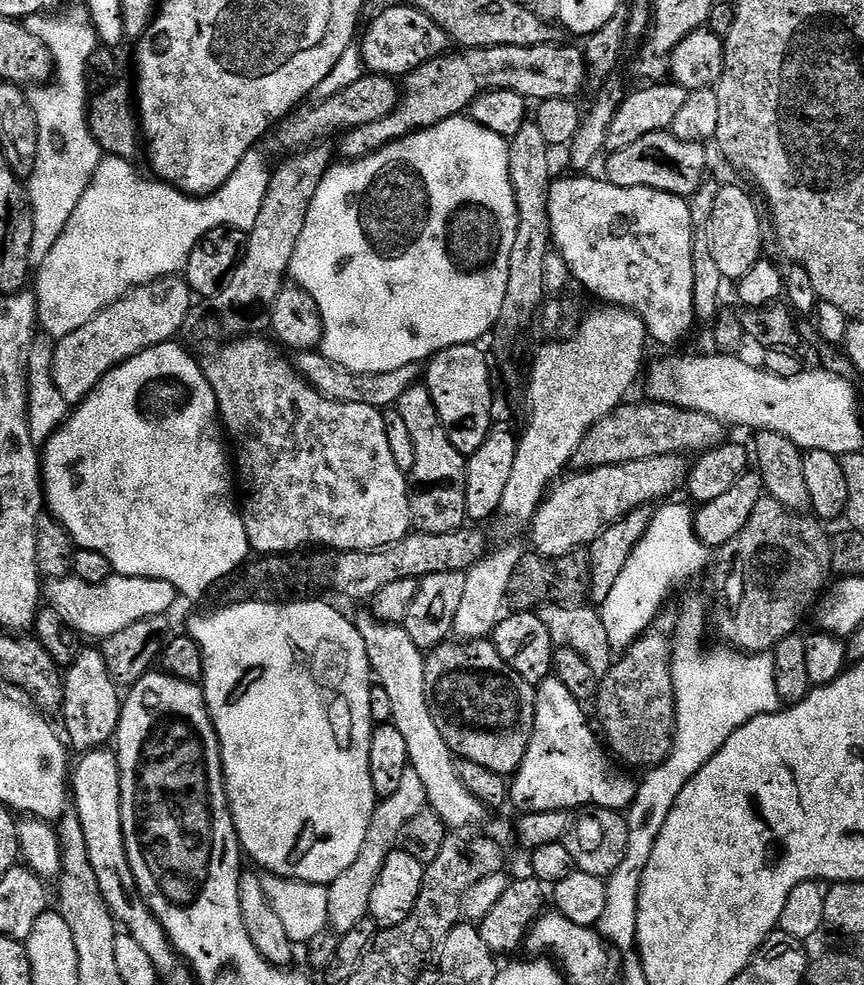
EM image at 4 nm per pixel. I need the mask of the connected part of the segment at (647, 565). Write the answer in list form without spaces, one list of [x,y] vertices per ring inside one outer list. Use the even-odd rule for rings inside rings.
[[[667,504],[660,506],[665,508],[655,509],[642,542],[634,546],[634,554],[630,554],[626,566],[622,566],[622,574],[618,574],[614,590],[610,590],[610,598],[599,605],[598,611],[602,622],[606,622],[606,634],[614,650],[628,649],[649,631],[668,595],[679,584],[694,579],[708,564],[710,550],[696,537],[693,509],[684,504]]]

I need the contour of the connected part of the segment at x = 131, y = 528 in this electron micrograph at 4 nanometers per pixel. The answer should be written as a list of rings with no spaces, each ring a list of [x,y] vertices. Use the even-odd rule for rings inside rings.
[[[169,342],[147,348],[134,358],[122,362],[105,374],[98,382],[98,386],[94,386],[92,393],[81,404],[71,409],[66,421],[42,447],[42,496],[46,501],[47,511],[55,520],[62,522],[62,526],[66,526],[77,549],[85,548],[102,554],[106,562],[110,562],[113,573],[122,576],[158,578],[162,582],[170,582],[170,586],[174,586],[183,599],[185,596],[188,600],[196,600],[207,588],[214,587],[223,576],[230,575],[240,563],[243,565],[249,559],[247,556],[250,556],[250,549],[246,538],[246,526],[238,511],[238,496],[234,491],[234,464],[230,459],[230,448],[226,443],[226,433],[220,419],[220,407],[218,398],[214,394],[214,386],[210,386],[210,382],[204,377],[201,361],[199,359],[196,361],[182,345],[176,343],[180,342]],[[160,380],[171,381],[181,393],[186,395],[175,410],[169,411],[163,418],[153,418],[142,407],[142,401],[147,387]]]

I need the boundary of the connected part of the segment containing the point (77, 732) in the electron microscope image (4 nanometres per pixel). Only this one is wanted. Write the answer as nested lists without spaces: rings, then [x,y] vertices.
[[[81,647],[79,654],[74,658],[74,662],[67,665],[63,678],[64,707],[62,709],[62,717],[64,716],[64,728],[62,727],[62,732],[66,737],[67,743],[73,749],[76,747],[77,753],[80,754],[94,752],[98,748],[105,747],[115,737],[118,730],[122,692],[118,685],[112,681],[110,670],[106,670],[106,658],[100,653],[99,647]]]

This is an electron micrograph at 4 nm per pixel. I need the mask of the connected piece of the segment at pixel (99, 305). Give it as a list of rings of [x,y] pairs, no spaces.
[[[256,150],[248,152],[246,158],[242,158],[238,170],[234,170],[234,174],[230,174],[230,178],[225,184],[217,192],[211,192],[209,196],[188,196],[186,193],[170,187],[169,184],[165,184],[163,180],[149,178],[147,175],[145,175],[146,177],[139,176],[135,168],[137,165],[131,160],[123,160],[117,156],[104,156],[98,170],[94,170],[94,178],[90,182],[90,186],[86,186],[86,194],[82,194],[82,202],[78,202],[78,206],[74,206],[74,214],[70,214],[70,222],[66,222],[66,230],[62,230],[58,242],[54,242],[54,247],[50,249],[50,254],[46,254],[46,258],[35,269],[34,291],[36,294],[36,318],[39,327],[52,338],[74,334],[74,330],[86,326],[86,322],[90,322],[102,310],[106,310],[114,302],[118,302],[133,288],[160,280],[164,276],[183,273],[184,268],[188,265],[188,259],[194,250],[194,246],[198,246],[198,242],[207,232],[212,232],[216,228],[237,228],[239,232],[245,234],[251,232],[254,226],[254,218],[258,218],[258,210],[262,210],[262,198],[268,189],[268,177],[270,175],[270,164],[268,168],[267,162],[258,153],[259,151]]]

